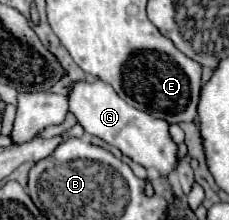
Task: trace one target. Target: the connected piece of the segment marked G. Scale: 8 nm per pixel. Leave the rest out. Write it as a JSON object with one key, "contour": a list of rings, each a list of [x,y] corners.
{"contour":[[[101,79],[93,81],[75,81],[69,87],[69,111],[77,117],[83,129],[109,145],[117,147],[125,157],[143,165],[145,169],[157,169],[161,175],[167,175],[175,169],[175,149],[177,145],[169,137],[169,125],[163,119],[155,119],[145,111],[139,111],[127,105],[111,85]]]}

